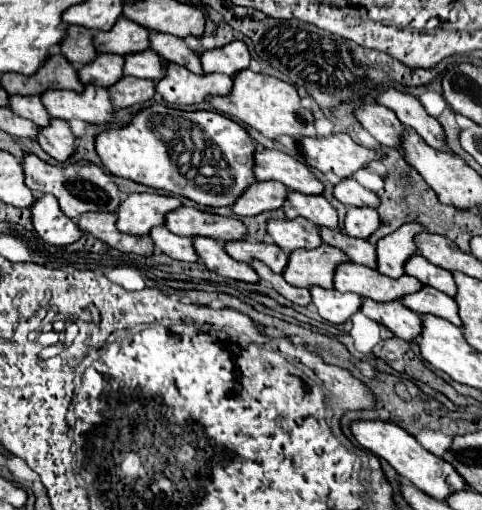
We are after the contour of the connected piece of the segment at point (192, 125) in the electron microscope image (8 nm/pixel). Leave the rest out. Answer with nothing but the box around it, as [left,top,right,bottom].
[95,103,257,207]

